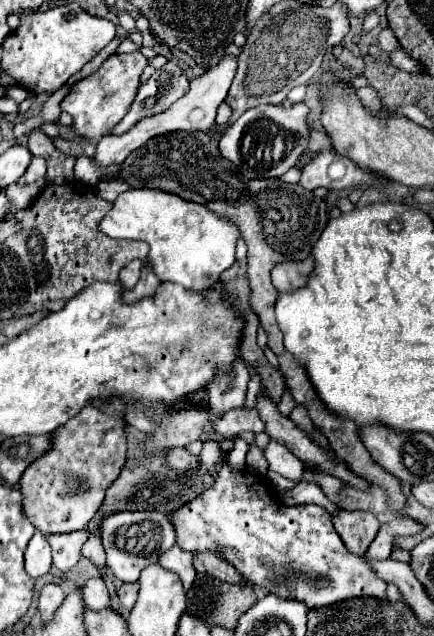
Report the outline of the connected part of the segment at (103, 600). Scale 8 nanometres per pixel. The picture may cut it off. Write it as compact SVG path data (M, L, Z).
M100 577L86 581L84 601L86 601L86 607L92 611L102 611L102 609L110 607L110 595L108 595L108 589Z

